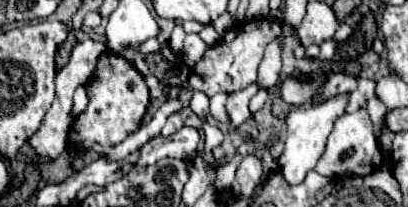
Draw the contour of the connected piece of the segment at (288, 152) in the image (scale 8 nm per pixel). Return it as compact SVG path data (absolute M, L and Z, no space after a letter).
M340 94L340 96L334 96L326 102L320 102L316 106L308 106L308 108L296 108L292 110L288 116L286 116L286 124L288 124L288 134L286 134L286 140L284 140L284 152L280 154L278 158L278 164L280 164L280 172L284 176L284 180L288 184L300 184L304 182L306 174L310 170L314 170L318 158L322 156L324 152L324 146L326 146L326 138L328 134L332 132L332 126L336 122L336 118L340 118L344 114L344 108L348 104L348 96Z

